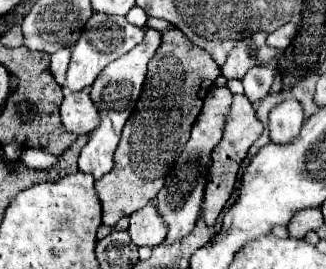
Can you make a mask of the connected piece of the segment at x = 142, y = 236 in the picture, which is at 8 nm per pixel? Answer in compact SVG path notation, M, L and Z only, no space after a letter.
M146 205L130 215L128 231L138 247L140 245L156 247L166 239L168 227L164 225L164 219L160 217L158 209L154 205Z

